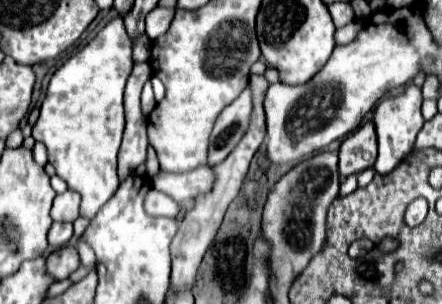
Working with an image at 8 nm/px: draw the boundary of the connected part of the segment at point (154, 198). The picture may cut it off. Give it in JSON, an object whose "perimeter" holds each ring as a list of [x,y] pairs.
{"perimeter":[[[152,189],[146,197],[146,209],[152,215],[162,215],[162,217],[176,217],[180,213],[180,205],[166,193]]]}

